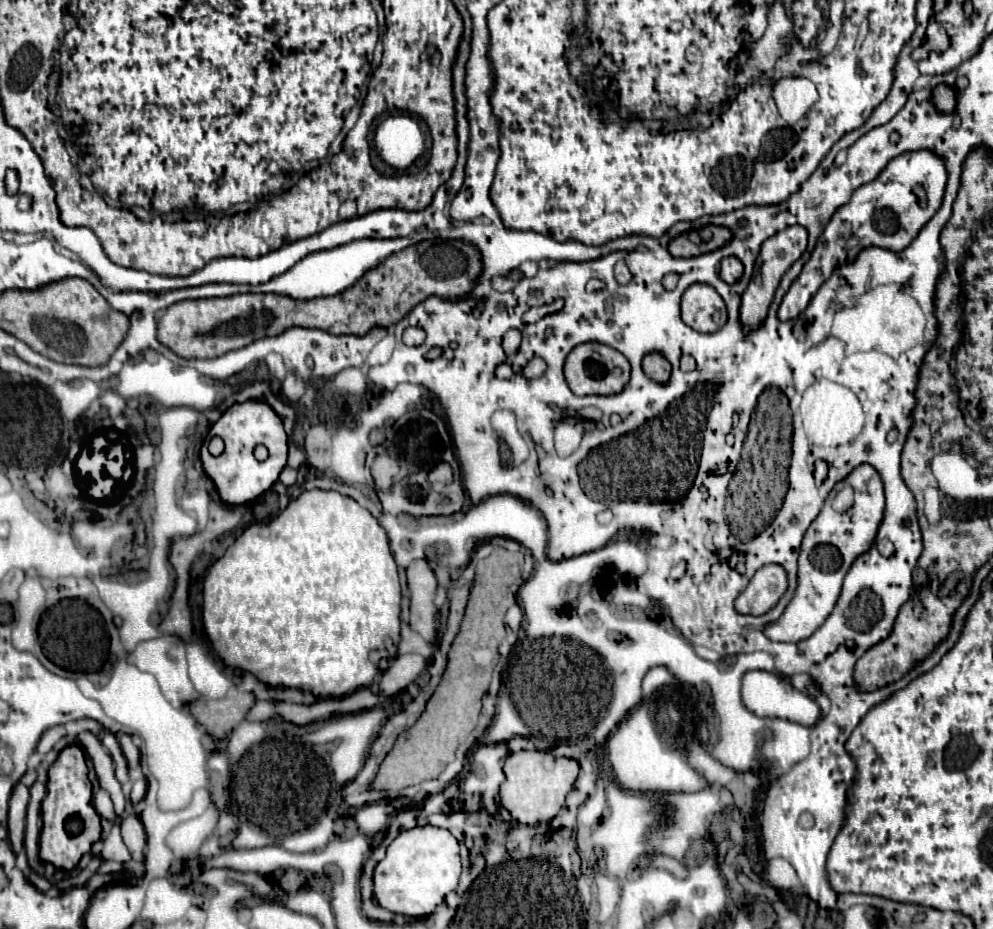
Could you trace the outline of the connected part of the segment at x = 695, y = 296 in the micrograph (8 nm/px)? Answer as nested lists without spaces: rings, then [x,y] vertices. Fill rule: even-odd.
[[[692,284],[682,294],[682,320],[696,332],[716,332],[726,324],[726,306],[708,284]]]

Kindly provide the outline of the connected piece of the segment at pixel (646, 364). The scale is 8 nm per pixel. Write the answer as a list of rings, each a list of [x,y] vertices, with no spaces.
[[[650,352],[642,360],[642,370],[654,382],[666,382],[670,378],[670,362],[660,352]]]

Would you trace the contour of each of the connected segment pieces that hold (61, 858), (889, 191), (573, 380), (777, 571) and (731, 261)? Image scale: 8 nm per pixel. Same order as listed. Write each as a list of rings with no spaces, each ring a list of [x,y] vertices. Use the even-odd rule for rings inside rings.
[[[78,744],[66,746],[54,764],[48,768],[46,798],[42,802],[42,832],[40,832],[40,858],[54,864],[56,868],[72,870],[80,858],[90,852],[90,846],[100,840],[102,826],[100,816],[94,810],[92,802],[92,784],[88,780],[86,756]]]
[[[920,150],[920,152],[906,152],[894,158],[880,172],[876,180],[860,186],[852,194],[850,202],[834,212],[822,236],[818,238],[818,244],[810,260],[804,264],[800,276],[792,282],[790,290],[786,292],[778,308],[778,318],[792,320],[798,314],[802,314],[812,296],[818,292],[818,288],[832,276],[836,266],[848,264],[852,254],[870,246],[886,248],[892,252],[904,250],[918,236],[922,226],[938,212],[944,196],[944,186],[946,186],[946,168],[942,158],[938,158],[936,154]],[[916,186],[922,186],[926,190],[926,204],[922,204],[920,198],[914,194]]]
[[[586,342],[576,346],[564,364],[564,376],[566,382],[570,386],[570,390],[578,396],[588,396],[588,394],[616,394],[620,392],[628,378],[630,378],[630,364],[626,360],[624,354],[620,354],[618,350],[606,346],[606,344],[598,344],[598,342]]]
[[[778,564],[762,566],[750,580],[750,584],[738,594],[736,610],[742,614],[760,616],[776,606],[776,602],[786,592],[788,580],[786,572]]]
[[[734,256],[724,258],[722,264],[720,264],[720,278],[722,278],[724,282],[728,282],[728,284],[734,284],[734,282],[742,276],[742,272],[744,272],[744,266],[742,266],[742,262],[740,262],[738,258],[734,258]]]

